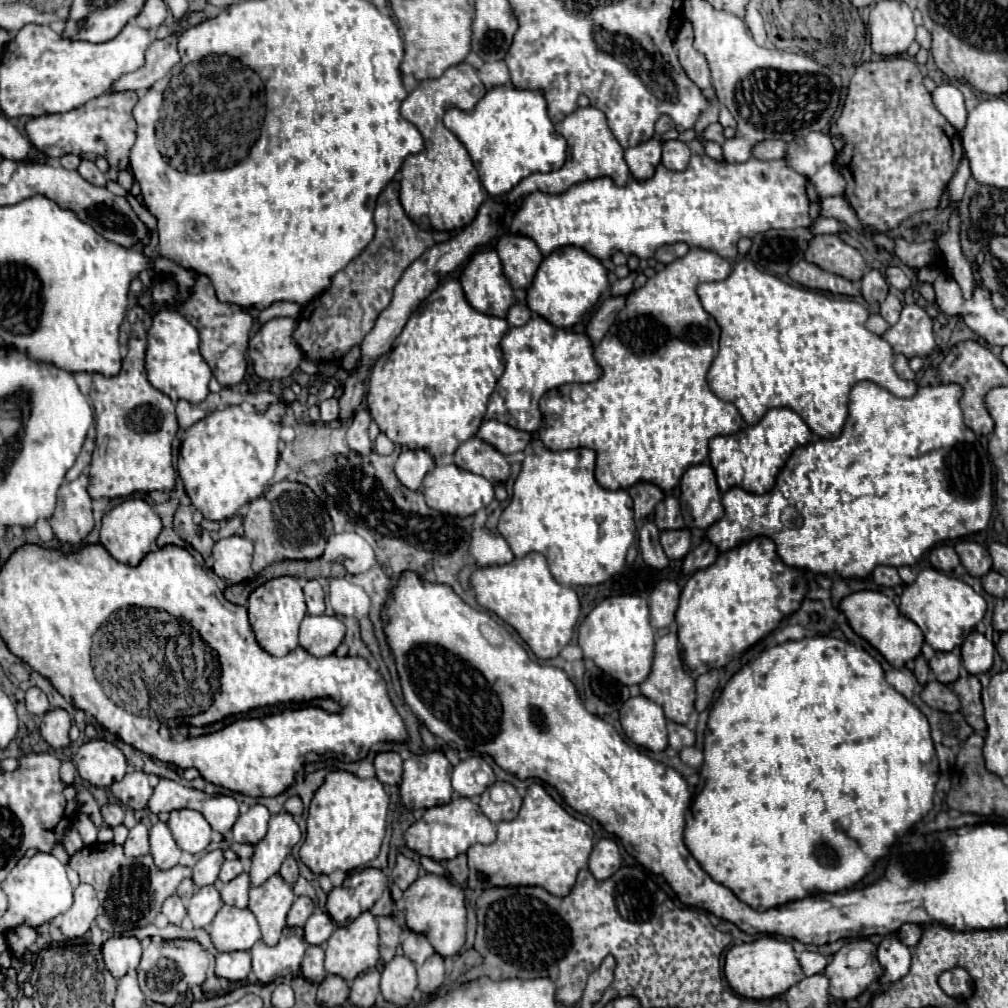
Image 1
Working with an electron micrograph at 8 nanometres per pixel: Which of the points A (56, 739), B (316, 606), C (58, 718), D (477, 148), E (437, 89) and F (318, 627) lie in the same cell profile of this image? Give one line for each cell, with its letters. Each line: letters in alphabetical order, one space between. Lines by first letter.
A C
B
D
E
F

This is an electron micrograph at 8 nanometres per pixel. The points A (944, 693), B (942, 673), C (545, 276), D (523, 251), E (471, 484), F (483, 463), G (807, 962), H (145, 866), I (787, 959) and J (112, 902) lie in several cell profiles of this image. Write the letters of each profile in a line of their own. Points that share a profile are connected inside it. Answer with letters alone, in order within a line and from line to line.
A
B
C
D
E
F
G
H J
I

